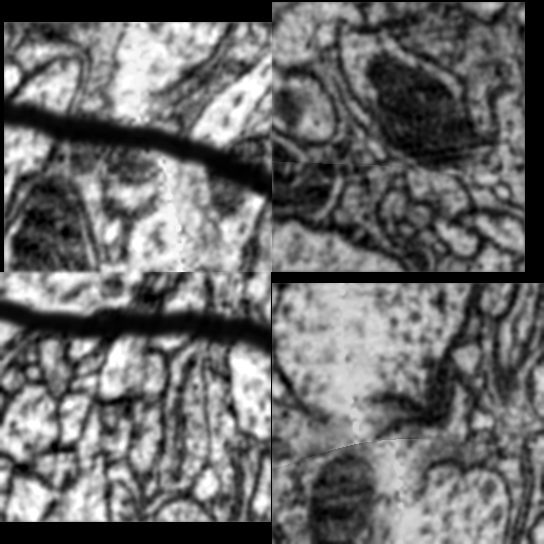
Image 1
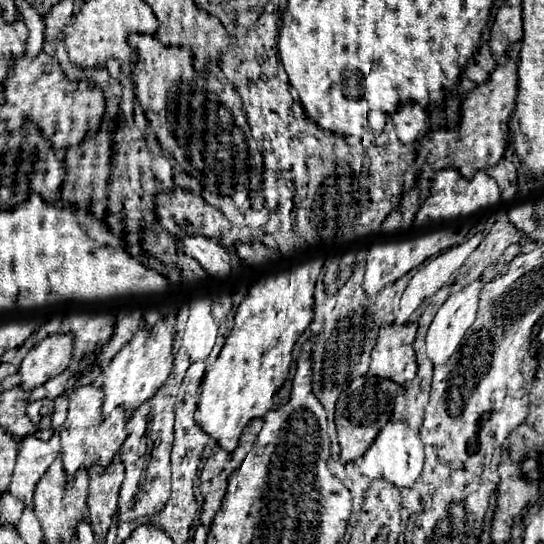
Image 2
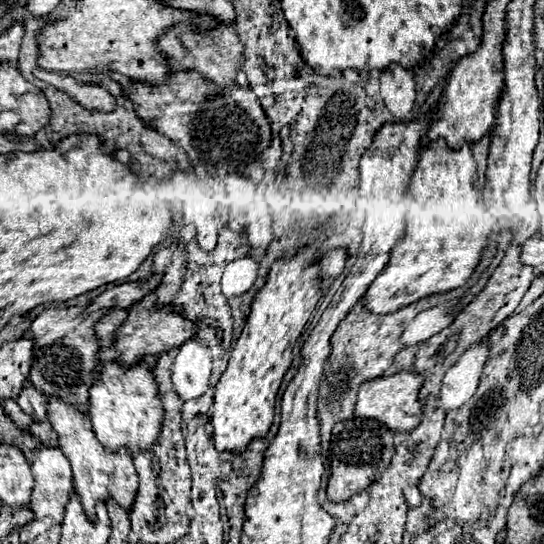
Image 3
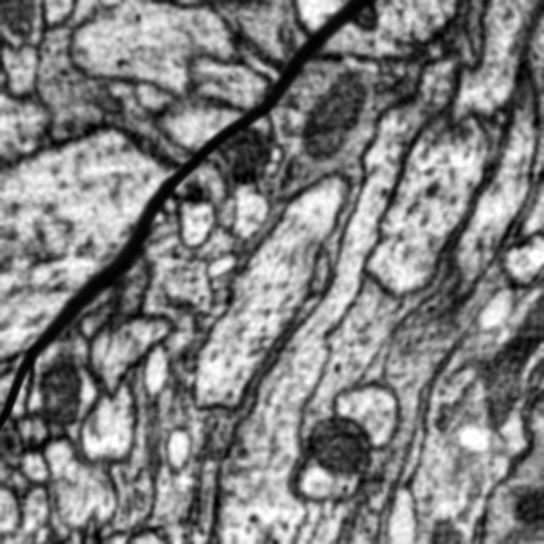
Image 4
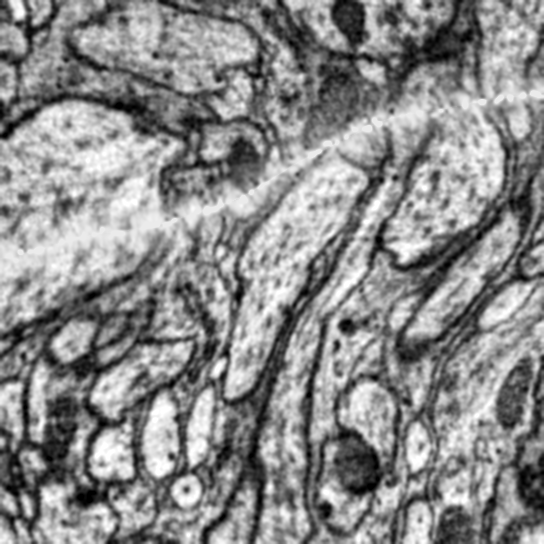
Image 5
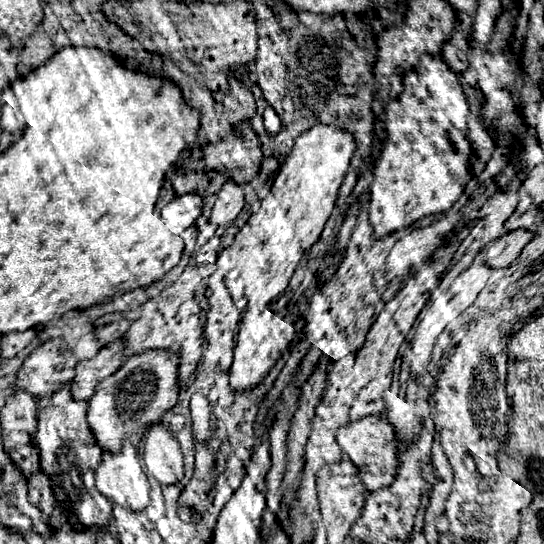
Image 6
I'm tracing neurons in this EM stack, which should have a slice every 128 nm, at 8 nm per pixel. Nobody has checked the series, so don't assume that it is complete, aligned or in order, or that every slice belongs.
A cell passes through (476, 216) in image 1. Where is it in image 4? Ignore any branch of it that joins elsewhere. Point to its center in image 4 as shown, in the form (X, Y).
(323, 263)

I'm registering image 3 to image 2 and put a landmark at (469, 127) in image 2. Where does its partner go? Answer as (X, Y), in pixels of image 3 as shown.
(453, 105)

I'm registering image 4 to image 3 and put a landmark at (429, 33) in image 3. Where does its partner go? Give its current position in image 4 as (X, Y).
(434, 38)

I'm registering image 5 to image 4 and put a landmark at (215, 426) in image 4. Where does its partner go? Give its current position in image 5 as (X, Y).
(239, 434)

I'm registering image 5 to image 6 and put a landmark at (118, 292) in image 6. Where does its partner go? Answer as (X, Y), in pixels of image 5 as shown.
(113, 272)

